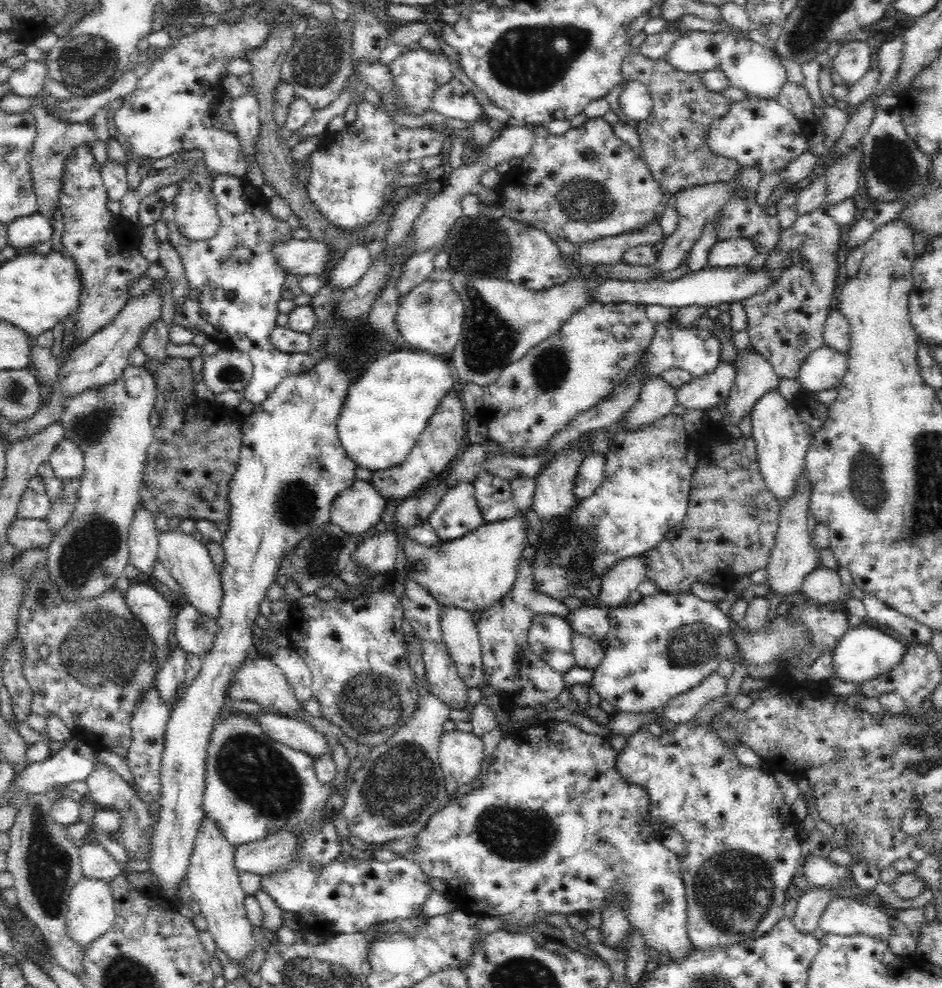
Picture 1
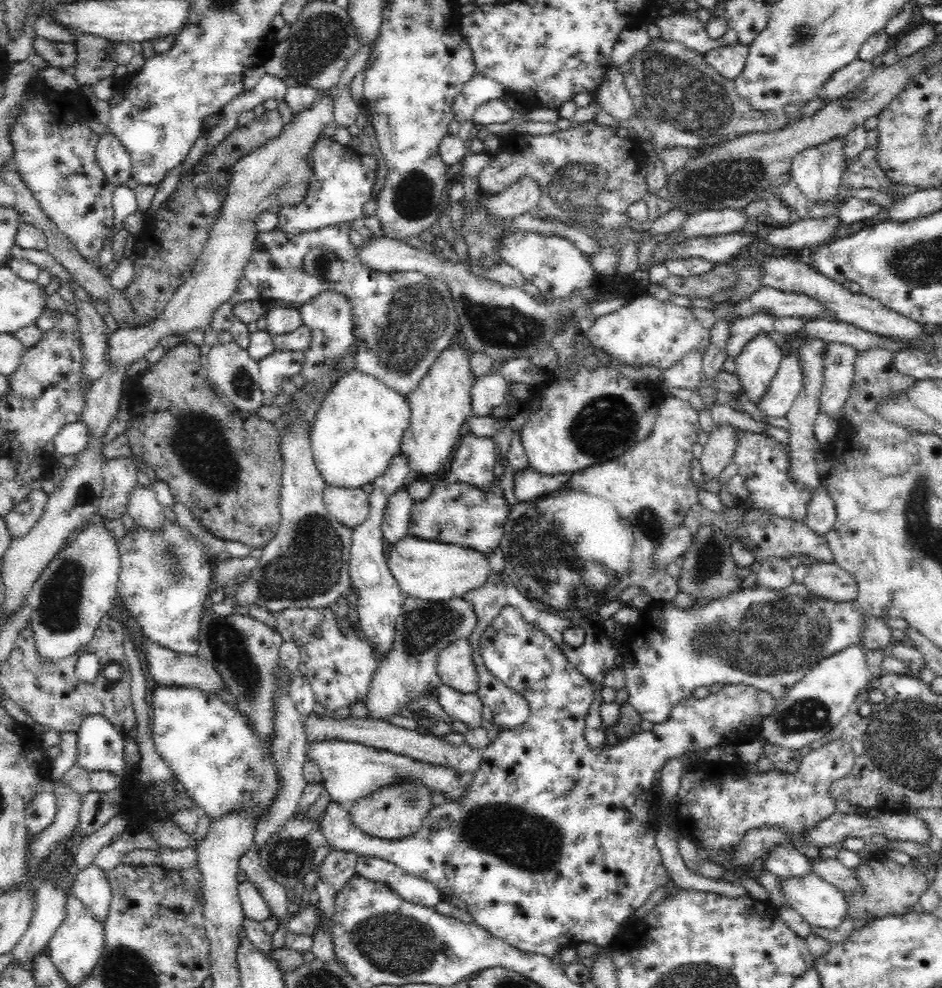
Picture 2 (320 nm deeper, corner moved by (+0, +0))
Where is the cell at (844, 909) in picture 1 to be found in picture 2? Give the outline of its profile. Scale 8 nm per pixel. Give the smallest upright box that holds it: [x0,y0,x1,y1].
[780,872,849,930]

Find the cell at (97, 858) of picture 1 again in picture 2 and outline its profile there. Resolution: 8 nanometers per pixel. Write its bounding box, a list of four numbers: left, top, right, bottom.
[72,863,111,924]

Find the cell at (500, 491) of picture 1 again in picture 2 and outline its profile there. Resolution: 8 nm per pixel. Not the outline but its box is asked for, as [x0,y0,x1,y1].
[446,430,498,494]

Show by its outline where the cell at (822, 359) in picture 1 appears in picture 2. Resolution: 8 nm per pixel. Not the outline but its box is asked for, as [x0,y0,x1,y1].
[758,351,802,418]

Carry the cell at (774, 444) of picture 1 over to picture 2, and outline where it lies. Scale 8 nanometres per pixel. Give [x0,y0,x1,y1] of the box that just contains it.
[736,335,782,406]

